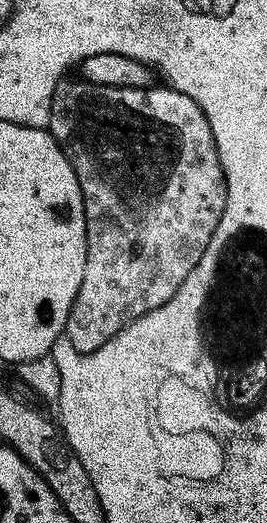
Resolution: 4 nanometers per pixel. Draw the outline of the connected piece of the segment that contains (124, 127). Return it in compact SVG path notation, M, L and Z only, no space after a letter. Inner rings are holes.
M63 78L49 95L49 101L51 101L49 131L53 139L59 143L59 149L71 159L71 165L77 174L77 182L81 186L81 194L83 195L85 226L87 227L85 274L81 278L77 298L73 298L73 306L69 310L65 329L65 335L69 338L69 342L73 342L73 350L78 352L92 352L105 346L105 342L109 342L109 338L113 338L113 334L117 334L124 326L132 324L134 320L153 310L157 310L157 306L169 302L169 298L173 298L173 294L177 294L181 282L185 282L185 278L189 278L189 270L193 270L193 266L197 266L197 262L201 262L201 254L205 254L213 230L217 230L217 222L225 210L227 183L223 181L223 167L215 149L215 142L211 137L211 128L207 125L203 111L199 109L193 98L178 95L175 89L170 86L162 87L111 88L105 85L91 84L82 78L75 78L75 80ZM159 112L172 112L175 116L183 115L183 125L175 124L172 128L162 128L159 125Z

